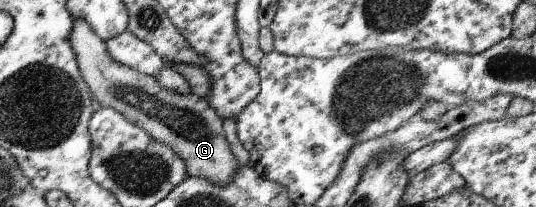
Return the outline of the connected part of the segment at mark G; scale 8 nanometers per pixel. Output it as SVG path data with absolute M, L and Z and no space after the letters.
M72 17L68 43L92 99L98 101L100 107L116 109L126 121L144 129L152 139L168 145L184 161L187 176L224 185L238 166L247 163L248 152L237 140L235 120L222 121L205 101L210 89L210 75L201 66L180 65L180 73L190 87L190 94L180 95L160 87L150 75L112 61L106 52L105 41L97 37L82 19Z

